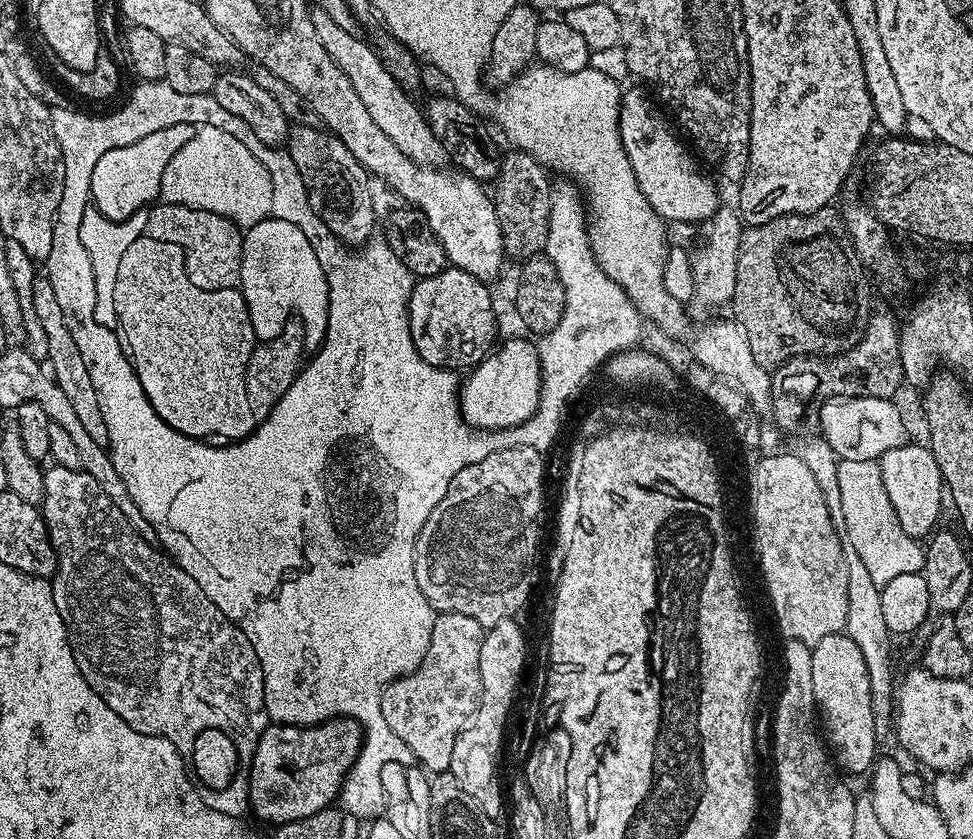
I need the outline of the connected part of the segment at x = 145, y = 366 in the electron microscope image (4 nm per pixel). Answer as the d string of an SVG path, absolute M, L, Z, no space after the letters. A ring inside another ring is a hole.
M163 128L164 132L160 132L157 130L156 136L148 136L148 140L140 140L140 144L136 144L136 148L120 148L120 152L108 152L108 156L104 156L104 160L100 160L100 168L96 168L96 200L100 200L100 204L84 204L83 206L78 206L79 210L86 210L86 216L80 216L80 220L82 220L82 240L84 240L84 248L86 248L86 256L88 256L88 267L91 268L91 274L94 279L94 284L96 288L98 289L99 295L104 298L110 298L110 307L116 311L116 317L118 318L118 322L122 322L122 334L126 338L126 352L132 352L134 359L136 359L137 368L140 371L141 380L144 381L144 387L147 388L148 395L151 397L151 402L153 404L156 404L157 411L161 413L161 415L164 415L165 418L168 418L169 423L173 424L173 427L177 427L178 430L186 431L191 435L205 435L207 437L214 437L217 436L219 438L232 438L234 441L237 440L243 440L245 437L247 437L254 429L257 427L257 425L264 421L266 417L269 415L269 413L272 412L274 405L277 403L278 400L280 400L282 394L286 392L286 390L289 389L289 386L291 386L294 377L297 375L298 372L298 364L296 368L296 362L295 360L288 356L285 358L284 361L280 364L280 372L275 372L275 370L269 370L267 374L264 376L264 380L248 380L248 376L246 375L246 370L250 370L254 367L254 360L252 360L252 355L256 352L256 346L258 346L258 339L256 335L254 334L254 326L250 322L250 314L248 312L212 312L211 310L204 309L203 306L200 304L200 292L198 290L199 285L206 285L208 288L220 288L220 276L234 276L234 274L239 273L240 270L240 257L238 254L241 249L243 248L243 237L241 235L238 235L238 229L235 224L230 223L226 218L219 216L218 214L214 214L210 210L190 210L187 208L186 210L178 210L175 212L175 216L180 219L180 228L175 228L173 224L170 222L165 222L161 228L149 228L150 236L152 238L158 238L162 239L168 243L172 243L175 246L179 246L184 250L184 253L188 254L188 257L186 257L186 268L189 273L192 275L193 281L188 282L186 284L186 288L176 288L176 295L172 292L172 288L168 288L168 284L144 284L144 288L140 288L140 284L131 284L130 286L126 286L126 290L120 291L119 294L116 294L116 284L120 284L120 268L124 268L124 260L132 260L132 252L136 252L136 244L140 244L140 240L144 240L144 238L138 238L138 234L140 234L140 228L142 228L142 224L144 224L144 214L134 214L132 212L132 208L136 208L136 204L144 203L144 200L148 200L148 196L152 196L152 192L156 191L157 187L157 180L160 178L160 172L161 169L164 168L164 160L168 160L168 156L172 156L172 152L176 151L176 148L180 148L180 144L184 144L184 140L188 140L188 136L192 136L192 128ZM176 296L176 304L180 304L180 309L177 310L177 312L172 312L172 308L168 308L168 300L170 298L174 298Z

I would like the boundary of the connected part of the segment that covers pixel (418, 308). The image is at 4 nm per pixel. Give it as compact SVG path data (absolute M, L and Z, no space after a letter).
M451 266L433 276L417 279L408 303L408 321L418 354L427 364L468 370L493 351L497 343L496 312L492 309L492 292L488 288L491 287L474 278L474 274Z

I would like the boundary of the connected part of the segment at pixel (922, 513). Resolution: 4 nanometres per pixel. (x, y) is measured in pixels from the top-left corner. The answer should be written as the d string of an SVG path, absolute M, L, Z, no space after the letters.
M907 442L896 449L886 450L878 463L880 487L886 490L888 504L894 506L896 520L902 522L902 530L906 530L908 536L924 538L939 525L936 523L940 520L940 507L944 500L946 504L946 489L942 470L938 470L938 458L934 458L931 448L920 444Z

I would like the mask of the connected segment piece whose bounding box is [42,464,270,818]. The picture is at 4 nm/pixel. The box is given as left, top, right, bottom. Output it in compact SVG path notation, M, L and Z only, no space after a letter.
M61 464L49 467L44 474L44 502L42 505L44 521L48 523L48 537L56 551L56 574L51 581L54 602L58 606L58 614L62 614L64 625L68 631L68 641L72 647L74 658L78 662L78 670L90 682L90 686L99 696L108 703L110 710L122 718L135 732L141 732L147 736L161 736L170 742L182 754L184 765L188 767L188 775L192 778L192 785L198 790L202 802L210 806L210 810L218 810L218 814L230 814L237 818L249 815L248 806L248 779L250 778L250 766L254 758L254 750L262 738L262 734L268 729L270 717L268 707L264 701L264 675L262 666L258 662L258 654L254 654L254 646L250 646L250 638L242 634L237 624L231 624L206 598L206 590L186 574L184 568L178 567L171 556L165 554L153 541L144 540L134 530L134 526L124 517L122 510L114 506L114 502L90 478L90 474L83 472L80 468L67 468Z

